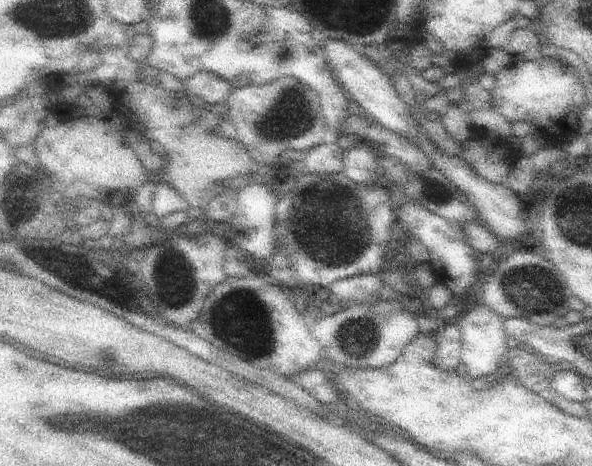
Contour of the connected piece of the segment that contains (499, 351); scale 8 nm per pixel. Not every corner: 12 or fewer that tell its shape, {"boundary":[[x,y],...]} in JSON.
{"boundary":[[480,301],[458,319],[470,380],[508,362],[506,319]]}

